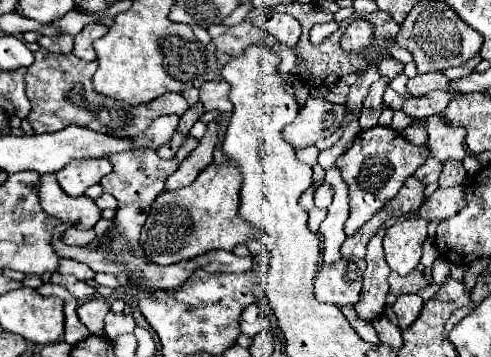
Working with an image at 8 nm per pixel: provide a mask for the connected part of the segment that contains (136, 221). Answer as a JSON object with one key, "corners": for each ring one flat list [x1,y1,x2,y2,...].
{"corners":[[186,136,184,144,180,146,180,150,164,160,158,156,156,148,132,148,132,150,126,150,126,152,118,152,118,154,110,154,108,160,110,164,114,166,114,170,104,176,104,180,100,180,100,186,104,188,104,192,112,194,116,200,118,200,118,208,116,208,116,224,118,224,118,230,120,234,128,240,130,248,138,254,138,256,144,256,142,248,138,246,138,236,140,236,140,228,142,224,146,222,146,216,148,216,148,210,150,210,150,204,152,200,164,192,164,182,166,178,178,170,178,166,182,164,182,160,198,146,198,140]]}

